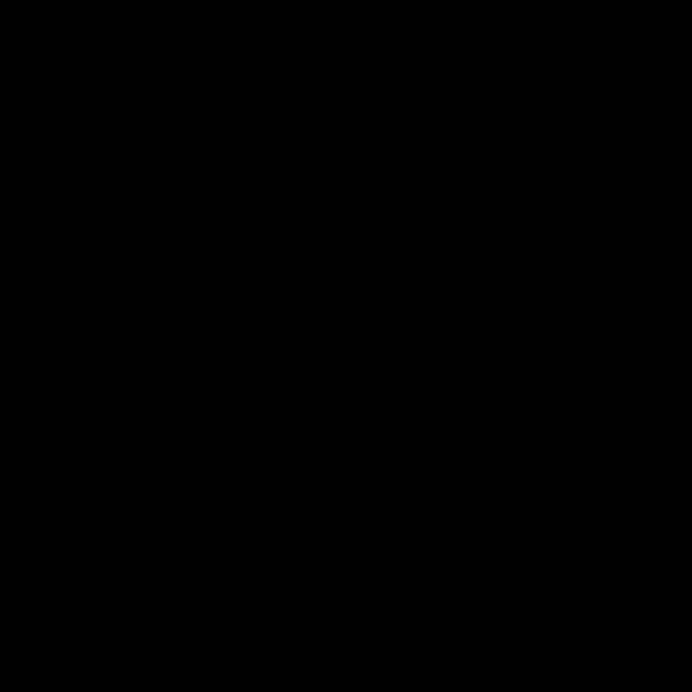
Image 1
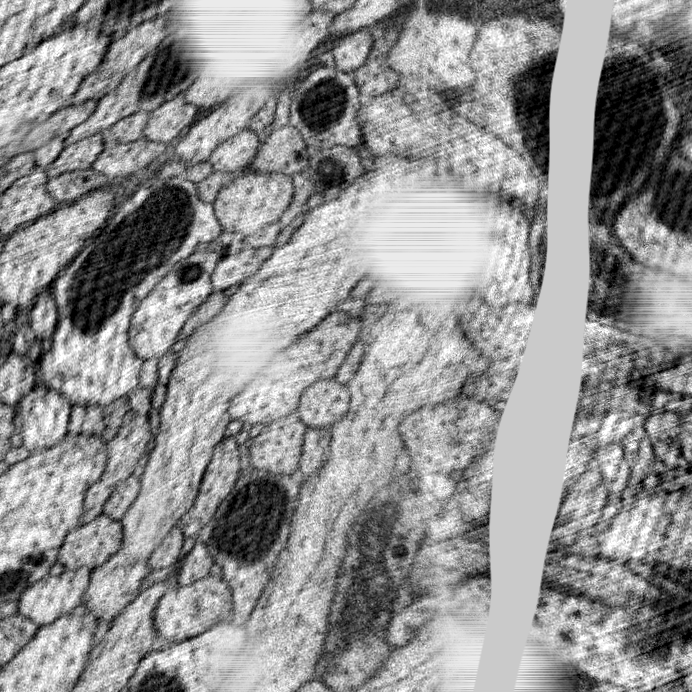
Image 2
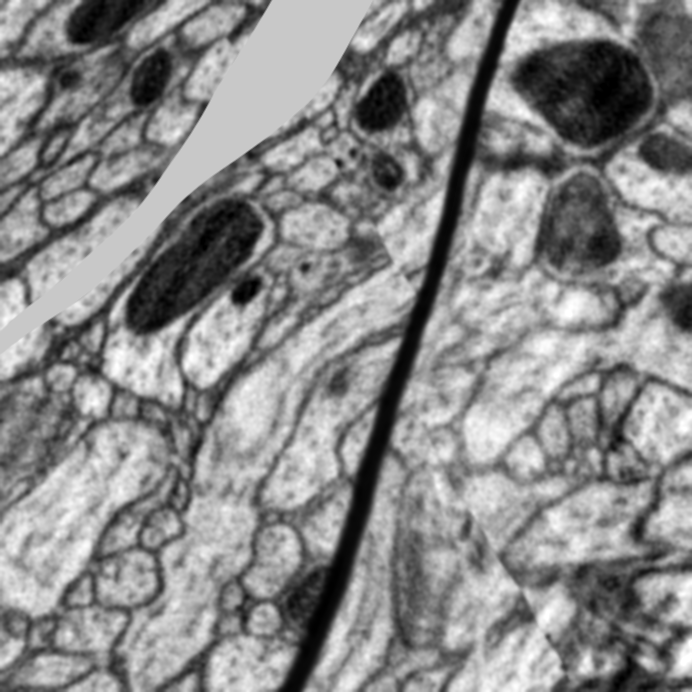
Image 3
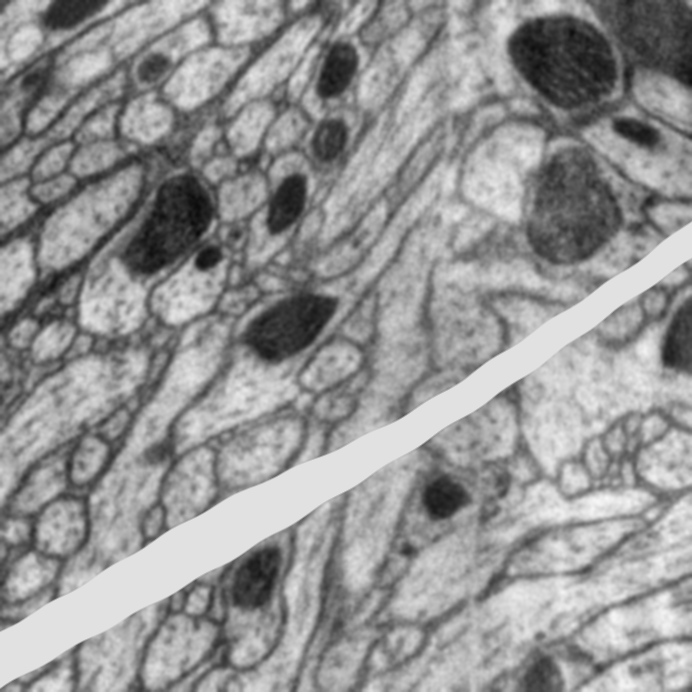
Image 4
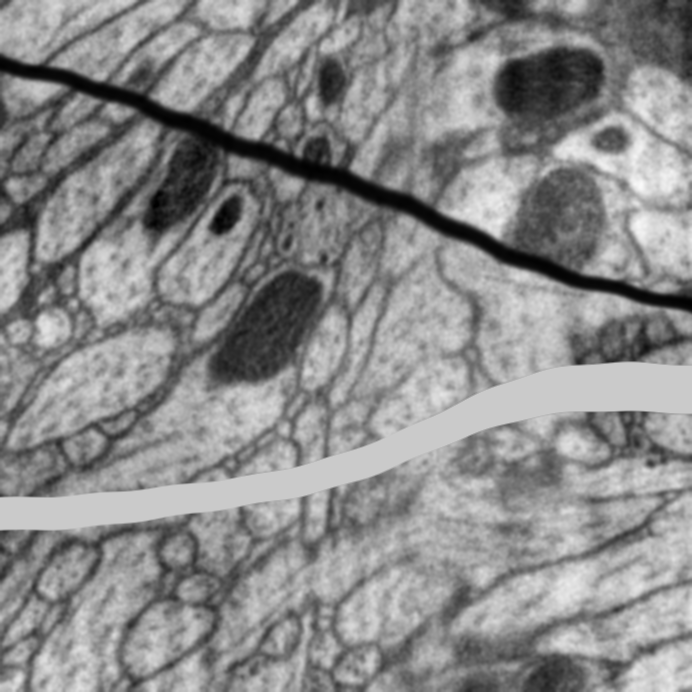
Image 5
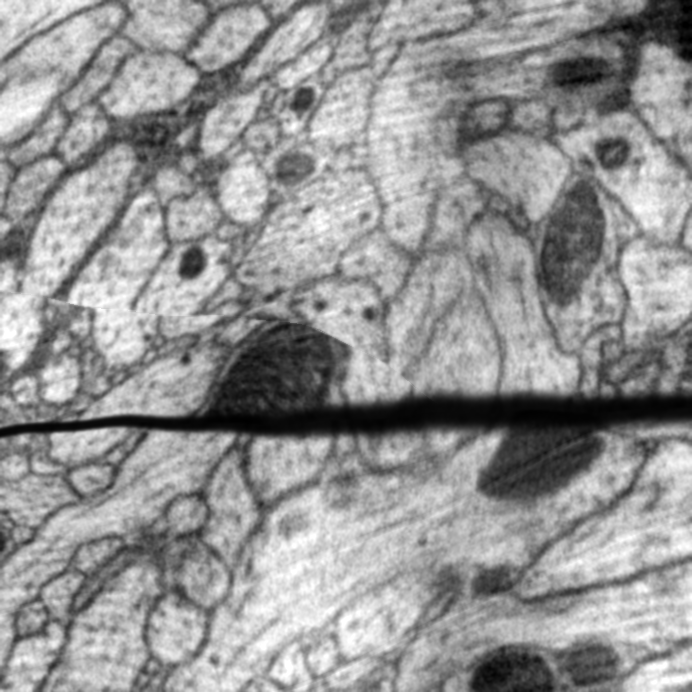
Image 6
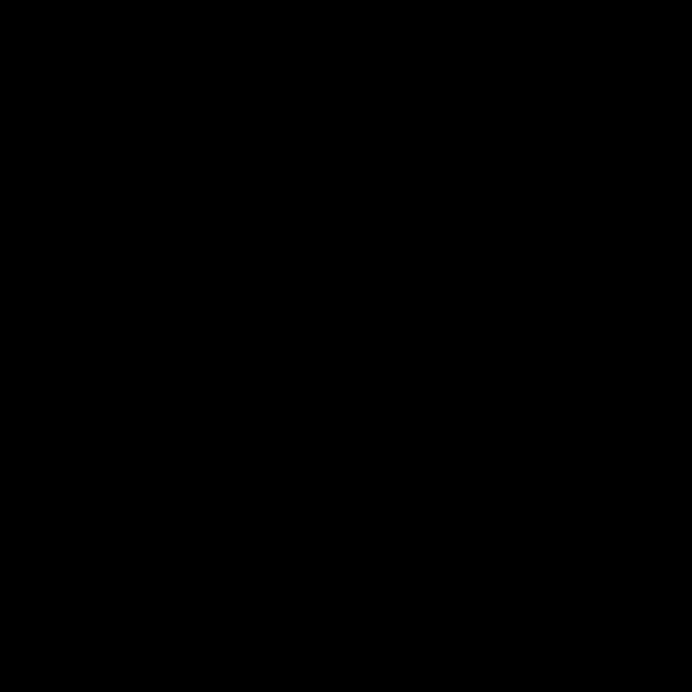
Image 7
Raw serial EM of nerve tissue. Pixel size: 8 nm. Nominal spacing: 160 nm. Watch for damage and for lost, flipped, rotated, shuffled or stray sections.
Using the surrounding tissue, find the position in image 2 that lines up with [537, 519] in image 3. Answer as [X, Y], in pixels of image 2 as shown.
[599, 529]

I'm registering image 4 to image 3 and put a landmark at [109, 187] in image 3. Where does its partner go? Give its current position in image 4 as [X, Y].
[104, 170]

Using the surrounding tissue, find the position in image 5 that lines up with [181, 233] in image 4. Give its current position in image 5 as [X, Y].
[189, 206]

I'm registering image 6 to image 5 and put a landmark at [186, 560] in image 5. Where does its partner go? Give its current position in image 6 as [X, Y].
[203, 541]

